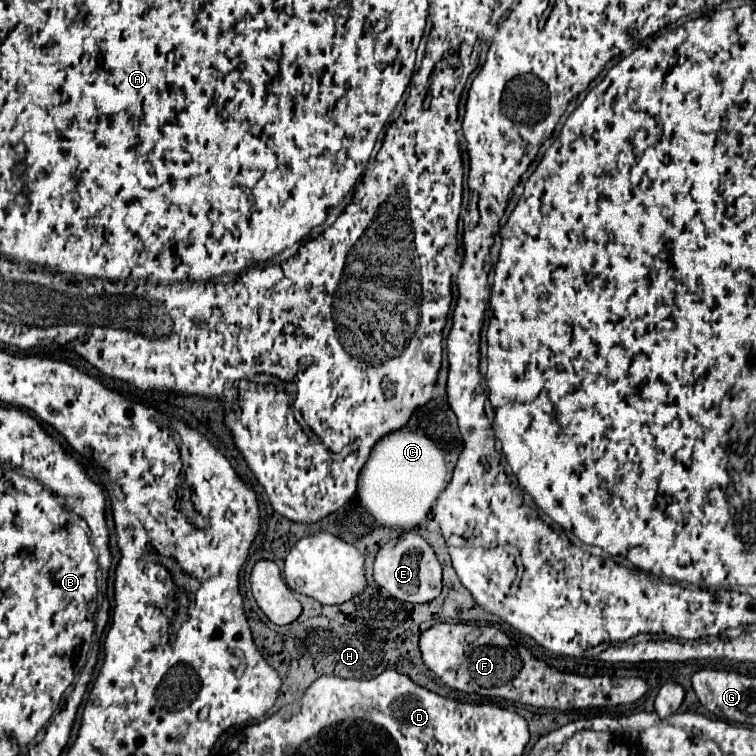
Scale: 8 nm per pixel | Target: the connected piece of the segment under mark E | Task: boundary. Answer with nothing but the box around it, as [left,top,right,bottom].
[374,533,442,603]

